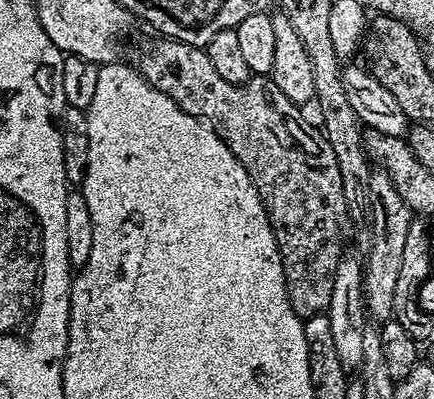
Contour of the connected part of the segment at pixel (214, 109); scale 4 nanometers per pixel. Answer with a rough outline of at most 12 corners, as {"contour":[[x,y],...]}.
{"contour":[[167,37],[138,62],[207,123],[268,214],[297,317],[327,312],[350,223],[330,141],[272,78]]}

